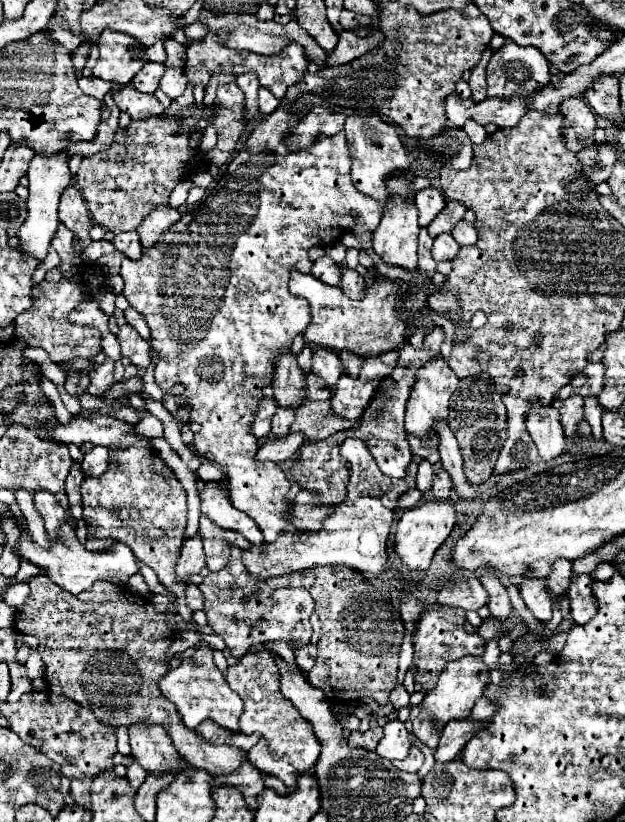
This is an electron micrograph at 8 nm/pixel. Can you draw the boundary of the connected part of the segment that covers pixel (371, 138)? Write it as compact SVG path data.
M347 116L345 122L345 136L347 136L347 144L353 152L353 160L351 160L351 180L353 184L377 198L377 200L385 200L387 192L385 192L385 180L387 176L391 176L395 170L407 170L409 168L409 160L407 160L407 152L397 136L397 130L393 124L383 122L379 116Z

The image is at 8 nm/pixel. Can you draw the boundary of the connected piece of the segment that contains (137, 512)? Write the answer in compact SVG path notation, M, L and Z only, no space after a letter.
M137 448L109 450L109 468L99 478L87 476L81 482L81 498L87 538L113 538L129 544L133 554L151 566L159 582L177 596L181 618L191 620L191 608L185 604L185 584L177 584L175 574L187 526L187 492L161 456Z

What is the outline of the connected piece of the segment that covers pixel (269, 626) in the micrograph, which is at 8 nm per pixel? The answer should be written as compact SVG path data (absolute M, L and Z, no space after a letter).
M233 547L227 566L219 572L209 572L209 576L199 584L205 596L205 614L213 630L223 636L233 658L241 658L255 644L267 642L287 642L291 648L301 648L311 642L311 622L313 600L303 588L277 588L271 590L267 580L249 576L243 566L242 549Z

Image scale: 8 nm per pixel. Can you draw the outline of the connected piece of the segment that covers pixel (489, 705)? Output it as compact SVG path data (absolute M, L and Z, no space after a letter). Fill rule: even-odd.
M481 696L481 698L477 700L477 704L475 704L469 720L479 720L479 722L483 722L483 720L489 720L489 718L493 716L493 712L495 712L495 704L493 704L491 700L487 700L485 696Z

